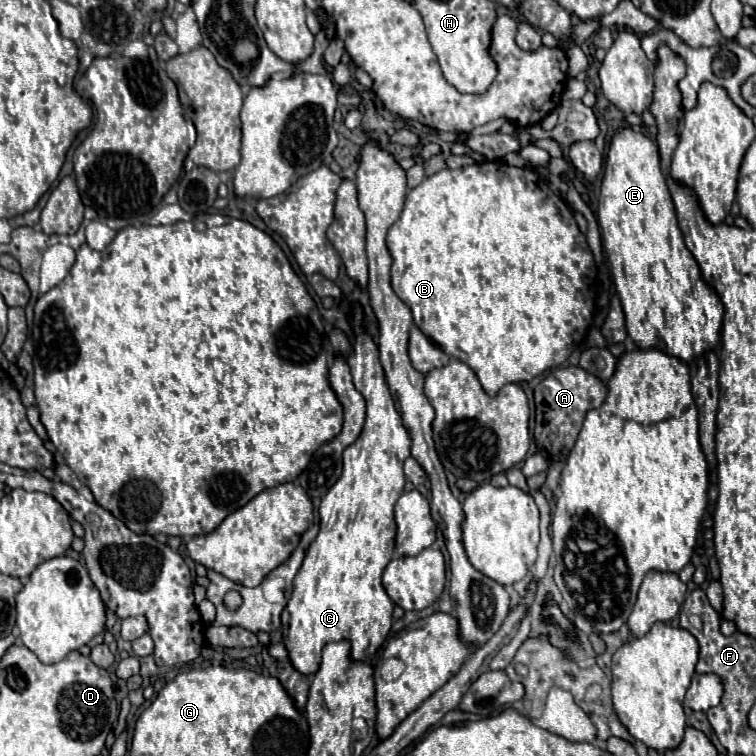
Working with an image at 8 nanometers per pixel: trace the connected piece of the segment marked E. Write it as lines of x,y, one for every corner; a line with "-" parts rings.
623,128
611,138
597,202
597,222
601,228
603,252
611,264
615,288
627,318
627,334
631,340
643,350
659,348
685,362
693,362
703,352
715,348
723,322
723,304
719,296
715,296
715,290
703,280
697,260
683,242
665,174
659,166
657,144
647,134

